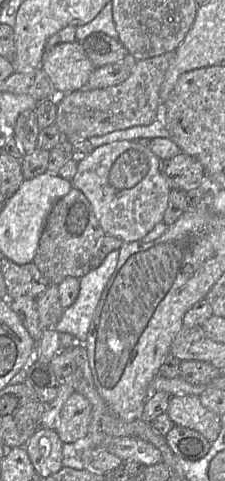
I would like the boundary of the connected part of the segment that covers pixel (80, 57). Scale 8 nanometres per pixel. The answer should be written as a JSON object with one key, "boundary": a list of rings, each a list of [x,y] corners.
{"boundary":[[[79,41],[61,43],[45,49],[40,68],[48,76],[58,96],[84,89],[96,69]]]}

